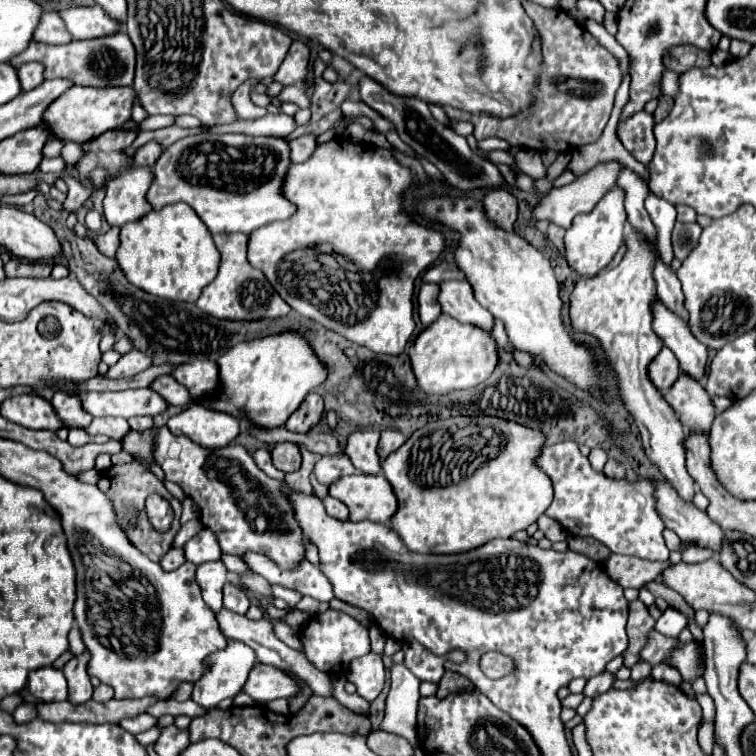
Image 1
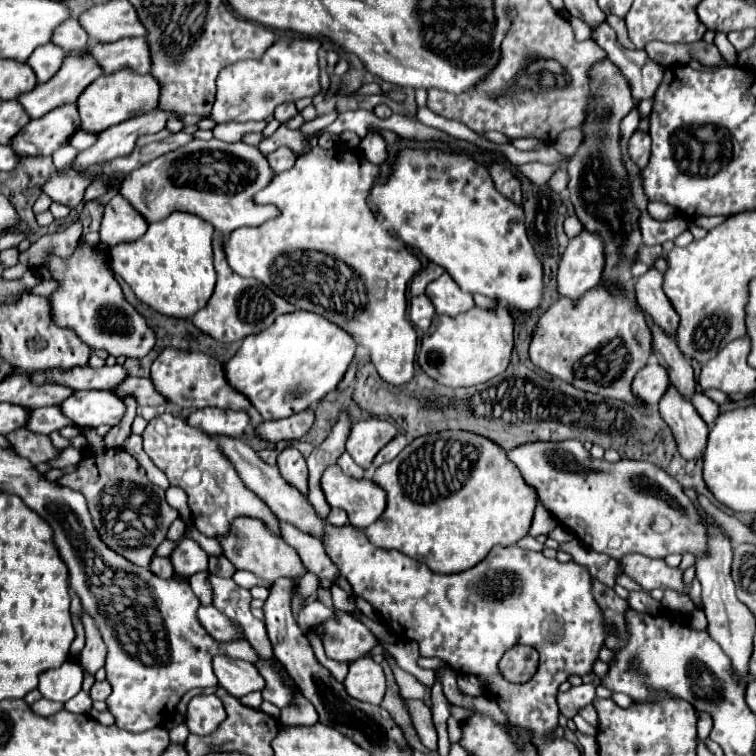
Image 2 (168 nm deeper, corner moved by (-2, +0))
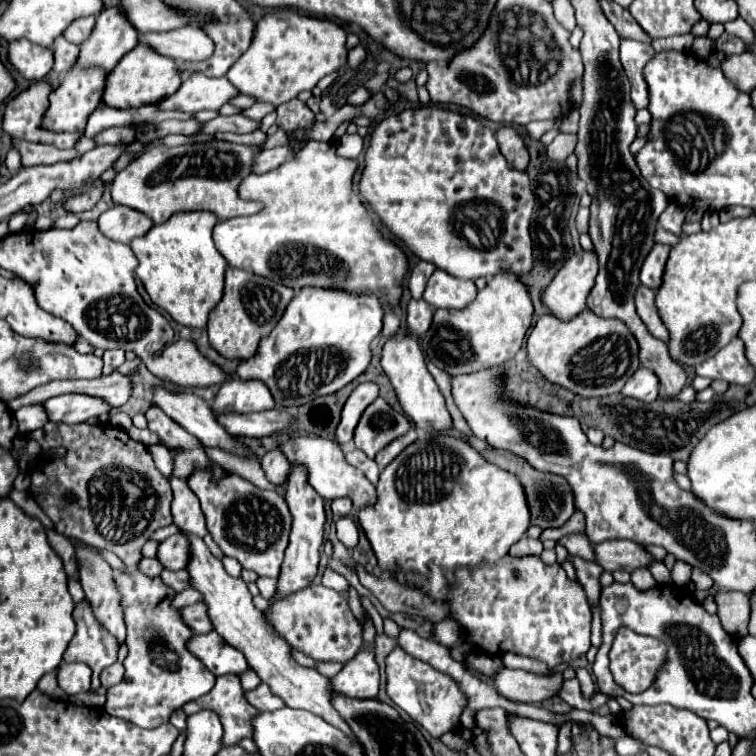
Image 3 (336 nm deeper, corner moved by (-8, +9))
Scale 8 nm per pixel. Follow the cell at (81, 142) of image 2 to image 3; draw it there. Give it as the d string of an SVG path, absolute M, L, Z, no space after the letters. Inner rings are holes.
M109 127L109 129L103 129L101 133L97 133L93 137L93 141L97 145L103 145L103 143L129 143L129 141L135 141L135 129L133 127Z

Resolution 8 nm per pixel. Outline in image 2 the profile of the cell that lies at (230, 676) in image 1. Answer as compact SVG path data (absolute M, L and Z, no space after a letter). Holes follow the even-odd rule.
M215 694L193 696L187 704L187 728L191 734L207 736L217 730L217 726L225 720L225 710L221 700Z

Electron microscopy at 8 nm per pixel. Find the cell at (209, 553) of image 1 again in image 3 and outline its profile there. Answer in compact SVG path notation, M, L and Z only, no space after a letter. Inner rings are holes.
M177 533L177 535L171 535L169 539L165 539L159 545L157 559L165 565L165 569L171 569L171 571L187 569L189 559L191 559L191 543L189 543L187 535Z

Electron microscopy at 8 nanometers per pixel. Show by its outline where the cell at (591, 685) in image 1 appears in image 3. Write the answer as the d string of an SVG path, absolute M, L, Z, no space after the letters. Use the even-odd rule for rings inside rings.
M501 669L495 677L499 693L511 701L539 703L555 697L563 687L563 675L537 675L525 669Z

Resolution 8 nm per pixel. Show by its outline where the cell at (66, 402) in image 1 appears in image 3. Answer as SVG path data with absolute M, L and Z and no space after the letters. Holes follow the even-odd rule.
M27 405L27 407L21 407L15 411L15 419L17 419L17 425L19 425L19 433L21 435L27 435L39 427L43 427L49 417L47 417L47 411L43 405Z

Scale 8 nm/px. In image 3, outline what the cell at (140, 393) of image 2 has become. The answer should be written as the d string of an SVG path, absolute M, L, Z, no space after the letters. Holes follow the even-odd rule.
M113 371L107 377L97 379L75 379L75 381L51 381L43 387L35 387L27 395L21 395L19 399L5 401L9 409L17 411L23 405L31 403L45 403L49 397L65 395L65 393L87 393L101 399L107 399L111 407L121 407L131 397L131 377L123 375L119 371Z

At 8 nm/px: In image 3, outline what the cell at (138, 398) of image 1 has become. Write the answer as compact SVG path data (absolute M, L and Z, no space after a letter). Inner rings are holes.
M69 393L69 395L57 395L43 403L47 407L47 415L51 421L61 423L83 423L89 417L99 417L103 413L111 411L111 405L105 403L99 397L81 395L81 393Z

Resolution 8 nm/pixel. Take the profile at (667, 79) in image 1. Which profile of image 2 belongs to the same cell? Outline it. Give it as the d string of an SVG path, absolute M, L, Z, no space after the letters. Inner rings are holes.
M603 22L601 26L595 28L593 38L607 52L607 58L613 64L617 64L619 70L629 80L633 100L641 102L641 100L647 100L655 94L655 90L663 78L661 64L655 64L655 60L651 60L645 50L625 50L617 42L615 30L607 22Z

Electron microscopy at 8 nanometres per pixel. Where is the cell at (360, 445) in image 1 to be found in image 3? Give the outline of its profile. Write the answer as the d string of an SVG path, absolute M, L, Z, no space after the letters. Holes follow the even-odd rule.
M381 397L375 399L361 415L361 421L355 429L355 445L365 451L369 457L375 457L387 443L405 435L411 429L411 423L405 415L393 411Z

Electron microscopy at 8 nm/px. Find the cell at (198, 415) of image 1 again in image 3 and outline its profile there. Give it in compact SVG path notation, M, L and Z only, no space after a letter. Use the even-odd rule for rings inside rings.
M237 377L229 379L221 385L219 393L215 395L211 409L221 413L253 413L273 409L273 397L265 383L259 381L239 381Z

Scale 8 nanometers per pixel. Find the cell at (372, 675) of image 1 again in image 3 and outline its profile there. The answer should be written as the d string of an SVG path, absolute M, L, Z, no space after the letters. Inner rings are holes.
M363 649L355 655L355 659L345 663L345 667L331 679L331 685L347 697L373 699L379 693L379 681L381 675L375 653Z

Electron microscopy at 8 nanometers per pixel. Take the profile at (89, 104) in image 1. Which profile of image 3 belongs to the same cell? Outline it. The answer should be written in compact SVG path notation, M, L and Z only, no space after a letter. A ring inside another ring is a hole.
M137 45L107 75L107 85L103 89L101 101L113 109L131 109L131 107L151 105L151 103L159 103L167 95L175 93L179 89L179 85L181 85L181 75L179 75L179 71L175 71L173 59L157 55L155 51L149 51L149 47Z

